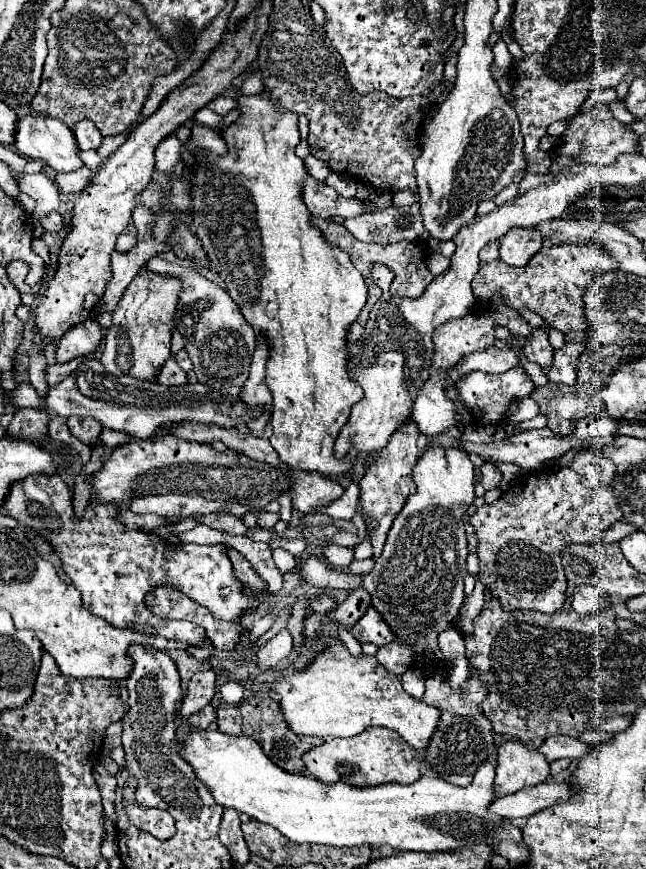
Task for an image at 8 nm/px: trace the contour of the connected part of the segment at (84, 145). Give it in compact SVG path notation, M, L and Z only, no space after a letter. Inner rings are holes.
M89 121L77 123L77 125L73 127L73 133L75 133L75 137L77 137L77 141L79 141L79 147L81 147L83 151L87 151L87 149L97 149L97 147L101 145L101 141L103 141L103 137L99 135L97 127L93 127L93 123L89 123Z

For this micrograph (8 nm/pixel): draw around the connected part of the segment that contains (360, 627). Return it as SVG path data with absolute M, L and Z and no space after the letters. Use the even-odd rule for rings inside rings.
M367 607L365 615L351 627L351 635L359 643L375 643L375 645L387 645L391 641L397 641L395 633L389 629L389 625L383 621L377 609Z

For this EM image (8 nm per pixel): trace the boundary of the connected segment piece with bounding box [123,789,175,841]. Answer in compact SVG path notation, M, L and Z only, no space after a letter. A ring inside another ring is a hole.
M123 789L123 811L131 825L151 833L159 841L167 841L175 835L175 819L167 811L137 805L133 793L127 789Z

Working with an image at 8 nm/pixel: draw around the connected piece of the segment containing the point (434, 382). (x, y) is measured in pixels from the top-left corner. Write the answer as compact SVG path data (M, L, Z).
M447 371L433 373L429 381L423 385L413 405L411 421L417 423L419 431L425 437L439 435L459 423L453 401L445 397L445 379L447 379Z

